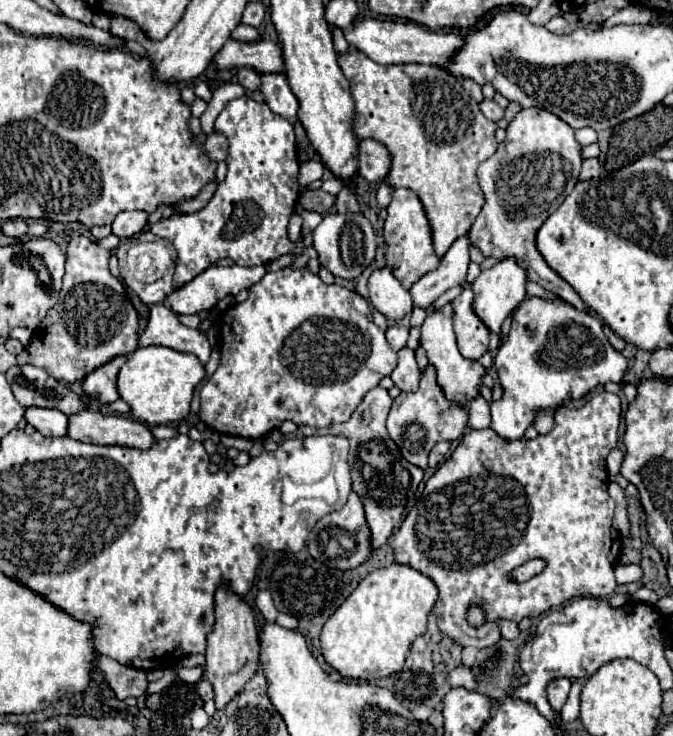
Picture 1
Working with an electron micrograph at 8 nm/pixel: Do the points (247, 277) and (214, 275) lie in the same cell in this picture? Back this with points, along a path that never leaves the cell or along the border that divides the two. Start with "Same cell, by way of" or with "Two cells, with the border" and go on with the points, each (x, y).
Same cell, by way of (231, 279)

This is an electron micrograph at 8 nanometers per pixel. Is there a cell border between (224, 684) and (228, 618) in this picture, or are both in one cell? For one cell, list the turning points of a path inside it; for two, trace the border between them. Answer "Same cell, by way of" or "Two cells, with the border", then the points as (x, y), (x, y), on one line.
Same cell, by way of (226, 653)

